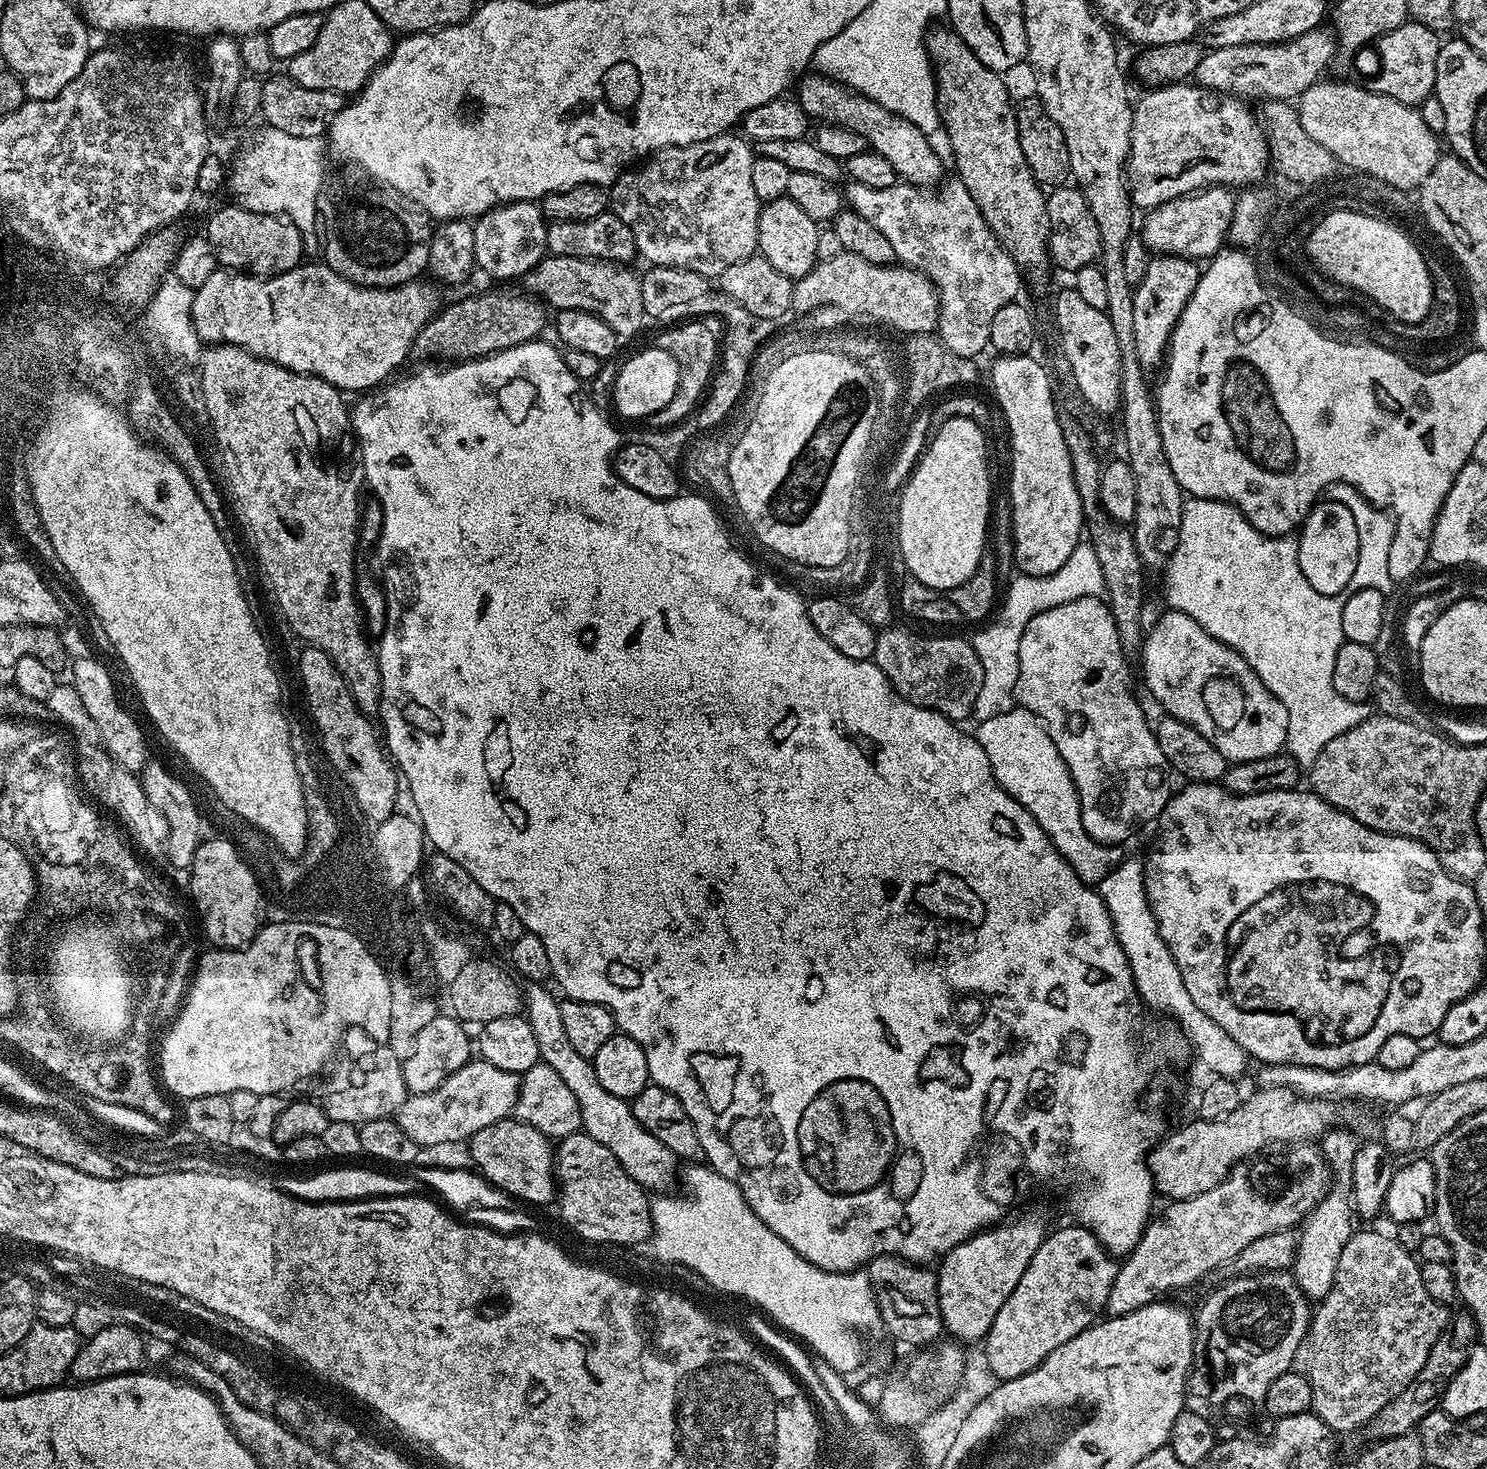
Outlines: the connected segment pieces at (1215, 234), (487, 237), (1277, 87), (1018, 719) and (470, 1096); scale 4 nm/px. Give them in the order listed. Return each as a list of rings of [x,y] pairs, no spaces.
[[[1213,186],[1191,196],[1168,200],[1145,215],[1148,217],[1144,220],[1143,242],[1152,254],[1211,258],[1225,247],[1235,205],[1233,189],[1223,186]]]
[[[518,200],[485,212],[474,224],[474,258],[476,268],[486,275],[493,276],[496,282],[512,282],[523,278],[548,252],[546,234],[548,224],[539,203]]]
[[[1321,26],[1281,44],[1222,46],[1205,51],[1202,62],[1198,62],[1196,67],[1194,80],[1205,90],[1232,98],[1257,96],[1268,102],[1292,102],[1325,75],[1328,62],[1337,52],[1335,35]]]
[[[1017,706],[1006,710],[1006,714],[981,720],[975,726],[976,740],[982,750],[986,750],[986,758],[990,758],[990,770],[1002,790],[1030,810],[1038,826],[1042,826],[1058,854],[1066,858],[1078,878],[1082,878],[1089,886],[1099,885],[1125,859],[1125,849],[1114,844],[1103,844],[1086,834],[1082,826],[1080,796],[1076,793],[1072,775],[1043,722],[1030,710]]]
[[[473,1058],[444,1080],[441,1088],[430,1094],[409,1095],[396,1112],[394,1119],[414,1142],[425,1149],[435,1144],[456,1144],[469,1141],[478,1130],[505,1119],[515,1109],[520,1093],[520,1076],[517,1073],[498,1070],[490,1062]]]

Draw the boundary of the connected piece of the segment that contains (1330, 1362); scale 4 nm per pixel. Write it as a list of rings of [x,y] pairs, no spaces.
[[[1357,1231],[1342,1250],[1329,1293],[1315,1305],[1310,1316],[1306,1340],[1309,1345],[1312,1343],[1312,1361],[1306,1367],[1306,1375],[1312,1383],[1311,1411],[1333,1433],[1363,1429],[1380,1413],[1382,1406],[1398,1398],[1402,1390],[1418,1379],[1431,1347],[1448,1328],[1449,1321],[1449,1309],[1426,1294],[1420,1264],[1413,1253],[1406,1251],[1391,1235]]]

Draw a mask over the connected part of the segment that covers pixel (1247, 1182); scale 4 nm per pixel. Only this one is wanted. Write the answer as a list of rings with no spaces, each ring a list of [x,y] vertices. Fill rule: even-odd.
[[[1312,1142],[1289,1144],[1283,1150],[1276,1151],[1235,1164],[1227,1178],[1218,1182],[1218,1186],[1189,1200],[1169,1203],[1169,1208],[1160,1217],[1157,1215],[1149,1219],[1148,1227],[1140,1235],[1134,1250],[1123,1257],[1122,1263],[1117,1267],[1114,1286],[1110,1290],[1106,1307],[1107,1315],[1125,1316],[1127,1312],[1138,1310],[1147,1304],[1155,1304],[1163,1297],[1160,1296],[1163,1292],[1168,1292],[1171,1288],[1184,1288],[1187,1284],[1202,1279],[1207,1272],[1222,1267],[1227,1260],[1228,1263],[1235,1261],[1236,1256],[1242,1254],[1242,1250],[1246,1250],[1246,1246],[1250,1246],[1250,1242],[1257,1238],[1295,1229],[1328,1193],[1328,1164],[1324,1161],[1319,1147]]]

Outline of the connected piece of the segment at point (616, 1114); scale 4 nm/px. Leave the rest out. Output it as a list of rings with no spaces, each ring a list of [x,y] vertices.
[[[540,982],[523,985],[523,1011],[530,1022],[530,1030],[534,1030],[534,1039],[538,1042],[538,1054],[542,1063],[557,1071],[562,1082],[574,1092],[579,1106],[581,1129],[596,1142],[606,1146],[618,1158],[626,1174],[634,1179],[634,1182],[638,1182],[644,1191],[654,1194],[671,1191],[680,1174],[680,1161],[677,1156],[634,1118],[629,1101],[603,1090],[591,1059],[579,1054],[567,1037],[562,1023],[560,1000],[552,997],[544,987]]]

